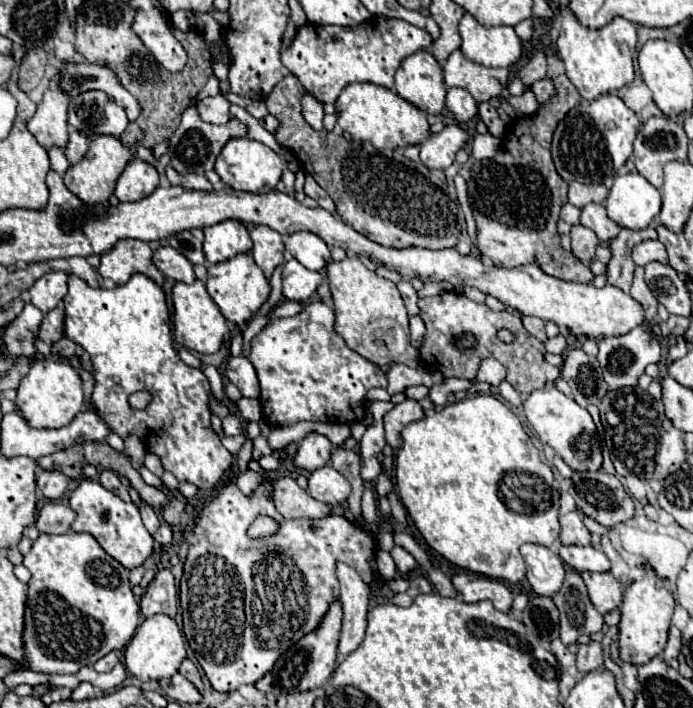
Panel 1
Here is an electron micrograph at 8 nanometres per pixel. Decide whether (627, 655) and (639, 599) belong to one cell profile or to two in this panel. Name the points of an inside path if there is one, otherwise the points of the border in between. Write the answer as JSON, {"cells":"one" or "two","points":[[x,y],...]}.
{"cells":"one","points":[[631,644]]}

